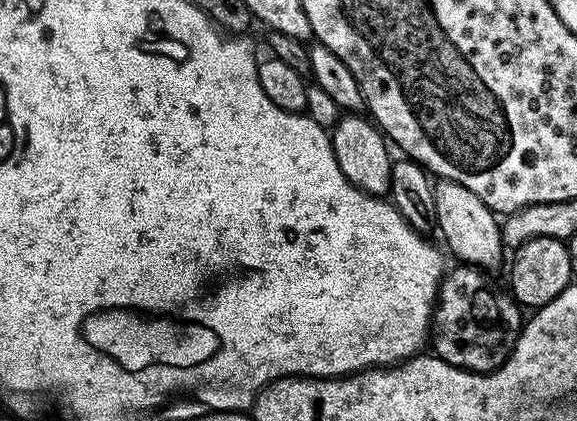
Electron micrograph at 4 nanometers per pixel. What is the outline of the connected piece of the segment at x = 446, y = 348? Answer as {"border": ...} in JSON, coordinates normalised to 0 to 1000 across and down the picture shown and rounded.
{"border":[[[809,625],[778,637],[773,656],[763,670],[759,713],[749,739],[745,770],[745,829],[754,846],[763,848],[773,862],[790,857],[787,872],[813,876],[818,886],[851,886],[861,867],[873,860],[877,846],[877,810],[872,800],[886,803],[901,789],[905,779],[903,727],[891,713],[886,694],[867,686],[853,686],[846,670],[847,651],[841,641]]]}

